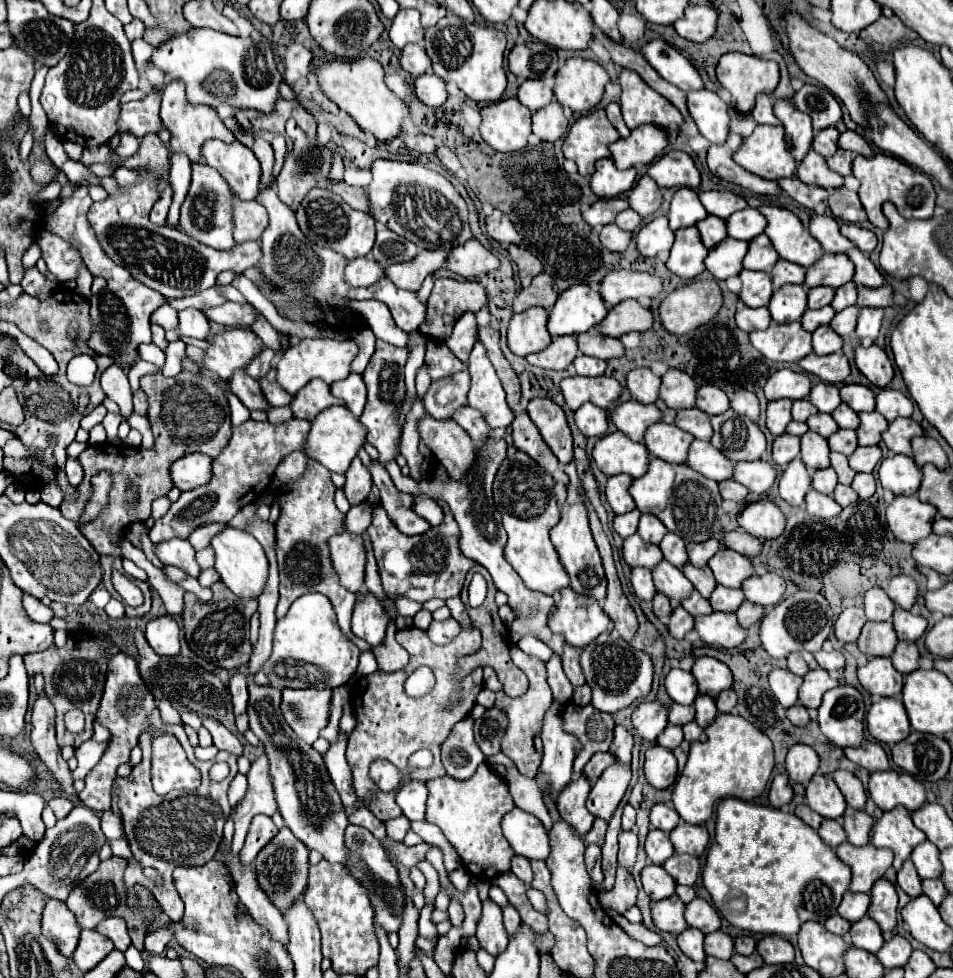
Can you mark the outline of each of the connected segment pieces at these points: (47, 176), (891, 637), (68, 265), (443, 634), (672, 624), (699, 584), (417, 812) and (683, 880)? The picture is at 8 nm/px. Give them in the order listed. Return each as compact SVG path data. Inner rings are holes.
M37 162L33 166L33 178L39 182L39 184L49 184L53 180L53 174L55 174L55 168L49 164L49 162Z
M867 622L857 640L859 650L867 656L891 656L897 642L891 622Z
M41 230L37 234L37 244L43 252L43 260L49 266L49 272L59 280L75 280L79 274L79 268L83 266L83 258L75 246L69 246L63 238L57 238L55 234L49 234L49 230Z
M449 618L445 622L435 622L433 620L427 632L429 632L429 638L433 638L433 642L447 644L461 632L461 624L457 620L453 620L453 618Z
M677 606L673 610L673 614L669 616L667 628L669 628L669 632L671 632L673 638L681 640L689 630L693 630L693 622L695 622L695 618L683 606Z
M685 564L683 574L691 580L691 584L701 592L703 598L709 598L717 586L717 580L713 578L713 572L709 568L693 568L691 564Z
M411 780L403 784L397 792L397 804L401 806L403 814L413 820L425 820L425 800L427 800L427 788L425 782Z
M673 854L665 864L663 868L673 876L673 880L677 884L685 884L685 886L693 886L697 876L699 876L699 870L701 870L701 862L699 858L695 856L689 856L689 854Z

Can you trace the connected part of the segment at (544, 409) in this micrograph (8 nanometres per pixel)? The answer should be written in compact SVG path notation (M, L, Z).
M533 398L527 412L559 462L569 464L573 460L573 436L563 408L549 398Z

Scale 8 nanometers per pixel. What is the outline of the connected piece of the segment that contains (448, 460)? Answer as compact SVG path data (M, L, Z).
M427 414L419 422L419 434L451 478L465 476L465 470L473 464L477 446L455 420L435 420Z

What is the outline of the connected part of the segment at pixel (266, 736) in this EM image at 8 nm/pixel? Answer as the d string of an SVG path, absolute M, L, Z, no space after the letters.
M249 684L249 728L265 746L265 752L271 762L271 780L275 788L275 798L279 804L279 812L289 826L289 830L309 848L317 850L325 860L339 862L345 866L349 858L349 850L343 842L343 834L347 828L347 814L337 794L329 772L325 770L323 756L309 744L301 742L293 736L293 730L287 726L281 714L281 692L273 686L257 686Z

